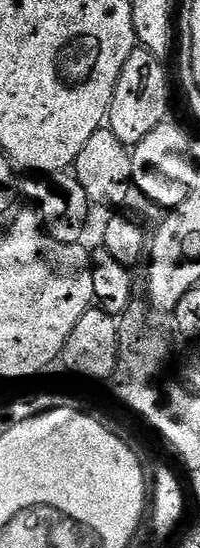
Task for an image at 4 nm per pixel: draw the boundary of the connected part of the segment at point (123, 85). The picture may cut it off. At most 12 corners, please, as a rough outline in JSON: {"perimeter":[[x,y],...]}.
{"perimeter":[[136,47],[106,124],[125,146],[168,120],[164,62]]}

